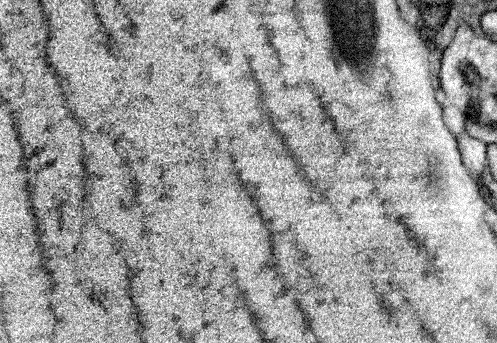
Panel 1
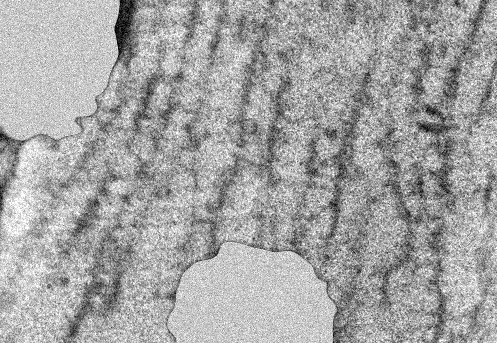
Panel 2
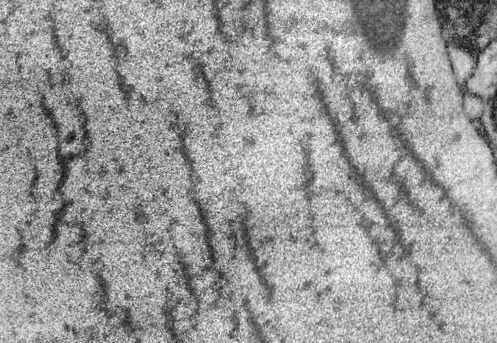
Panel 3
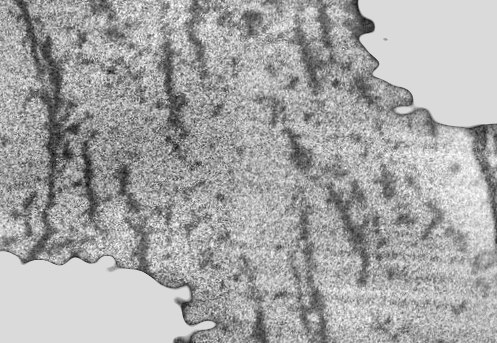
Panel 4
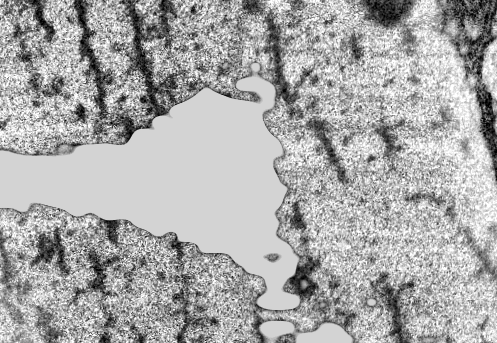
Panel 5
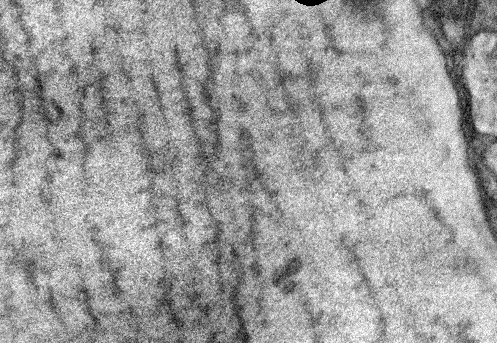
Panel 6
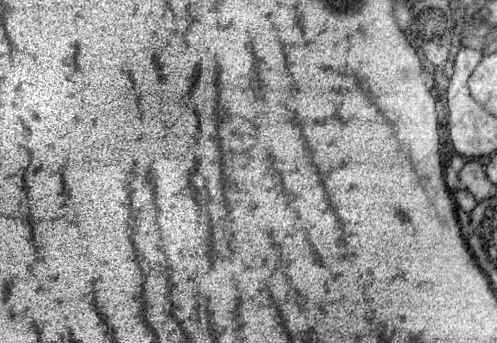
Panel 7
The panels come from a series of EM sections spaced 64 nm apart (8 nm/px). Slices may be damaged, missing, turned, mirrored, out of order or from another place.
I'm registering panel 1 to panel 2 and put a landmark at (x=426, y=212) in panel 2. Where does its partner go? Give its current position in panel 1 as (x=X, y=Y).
(x=57, y=250)

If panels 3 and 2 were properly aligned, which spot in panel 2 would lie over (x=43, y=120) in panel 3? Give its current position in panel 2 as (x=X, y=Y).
(x=453, y=90)

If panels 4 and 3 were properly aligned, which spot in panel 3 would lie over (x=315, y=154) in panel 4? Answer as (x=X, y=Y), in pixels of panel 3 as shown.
(x=315, y=140)

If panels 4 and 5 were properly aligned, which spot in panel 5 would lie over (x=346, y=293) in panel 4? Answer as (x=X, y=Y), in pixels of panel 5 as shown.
(x=360, y=270)

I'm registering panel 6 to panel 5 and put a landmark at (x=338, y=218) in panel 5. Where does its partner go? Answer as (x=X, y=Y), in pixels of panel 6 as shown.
(x=320, y=218)

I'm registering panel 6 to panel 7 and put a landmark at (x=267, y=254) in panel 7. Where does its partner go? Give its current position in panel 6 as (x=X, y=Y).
(x=290, y=239)

